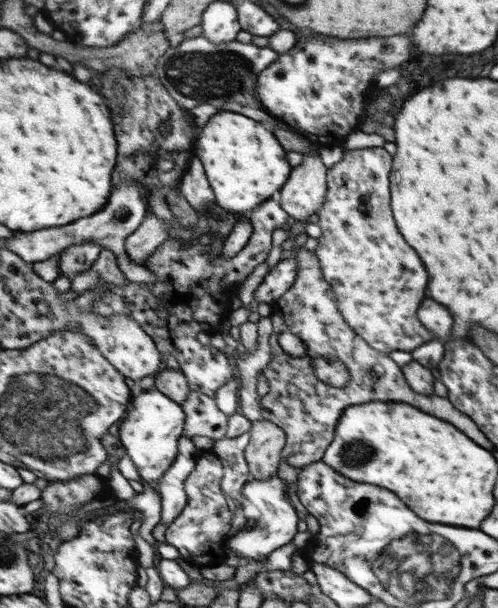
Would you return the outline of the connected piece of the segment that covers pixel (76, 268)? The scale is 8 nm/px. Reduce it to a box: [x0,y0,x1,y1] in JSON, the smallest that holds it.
[59,241,101,280]

